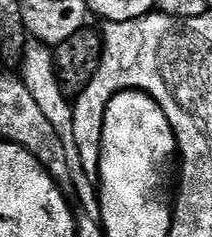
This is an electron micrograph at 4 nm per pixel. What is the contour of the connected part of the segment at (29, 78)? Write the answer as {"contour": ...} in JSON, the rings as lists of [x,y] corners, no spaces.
{"contour":[[[28,40],[27,47],[23,51],[23,58],[20,62],[21,72],[19,72],[20,78],[24,85],[29,89],[29,93],[32,94],[33,99],[40,106],[41,113],[48,118],[52,124],[53,129],[56,130],[57,135],[61,139],[61,143],[65,148],[65,157],[68,162],[68,168],[70,173],[70,181],[72,192],[75,191],[76,202],[80,207],[80,210],[94,215],[98,218],[101,215],[99,205],[99,193],[98,184],[96,180],[88,173],[90,171],[87,168],[86,163],[81,159],[81,155],[77,150],[77,141],[74,140],[73,134],[73,113],[72,102],[64,94],[60,87],[60,83],[56,79],[55,73],[55,61],[54,52],[48,45],[43,44],[39,40]]]}

